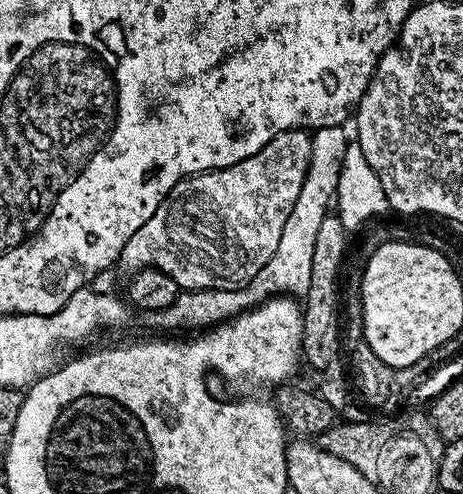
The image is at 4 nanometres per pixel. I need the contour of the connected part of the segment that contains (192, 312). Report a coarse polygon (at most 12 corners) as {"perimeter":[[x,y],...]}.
{"perimeter":[[343,126],[311,134],[305,184],[277,252],[234,290],[183,290],[142,315],[206,332],[309,292],[317,230],[339,188]]}

